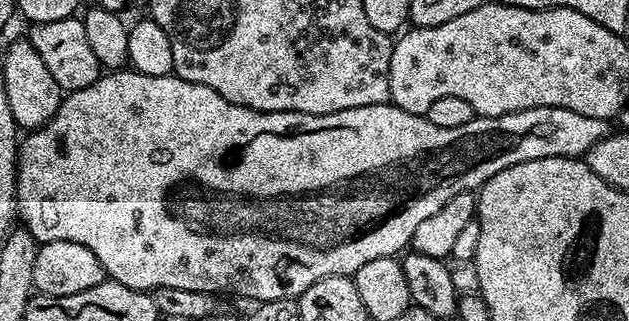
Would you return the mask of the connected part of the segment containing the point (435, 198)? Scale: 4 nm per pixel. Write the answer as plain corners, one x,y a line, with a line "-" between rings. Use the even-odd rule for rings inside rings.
123,69
99,75
95,83
88,85
88,89
69,92
63,98
60,109
56,109
54,116
44,126
38,128
37,131
29,132
21,140
18,148
16,215
21,226
25,227
28,233
32,233
32,237
39,245
52,241
76,241
80,245
92,249
92,253
96,253
96,261
100,261
100,265
106,271
107,276
120,285
128,285
128,289
152,293
156,289
167,287
168,289
192,289
196,293
208,293
219,297
243,295
246,299
254,299
255,304
276,301
277,299
297,300
298,296
305,293
313,283
320,281
320,277
332,277
333,275
353,277
356,269
360,269
360,265
364,265
367,261
376,261
376,257
394,257
405,252
410,247
412,233
416,233
416,225
420,225
420,221
432,217
432,213
440,213
440,209
444,209
444,205
448,205
448,201
452,201
452,197
456,197
465,191
477,192
483,183
487,183
489,179
496,177
496,173
500,173
500,169
520,165
520,161
536,161
540,157
568,157
569,159
585,157
592,149
592,145
596,145
596,141
600,141
605,135
611,134
612,127
610,126
611,124
607,120
584,117
584,113
572,113
572,109
560,109
559,107
533,107
532,109
524,109
500,117
484,115
475,117
472,121
468,121
468,125
460,125
457,129
440,129
436,125
432,125
432,121
428,121
425,115
413,115
394,106
391,102
381,103
380,105
364,105
360,109
344,109
327,115
309,115
308,113
296,113
295,111
253,111
244,105
236,105
232,101
228,101
220,93
216,93
216,89
208,89
208,85
189,83
179,79
173,73
160,77
148,77
144,73
133,69

